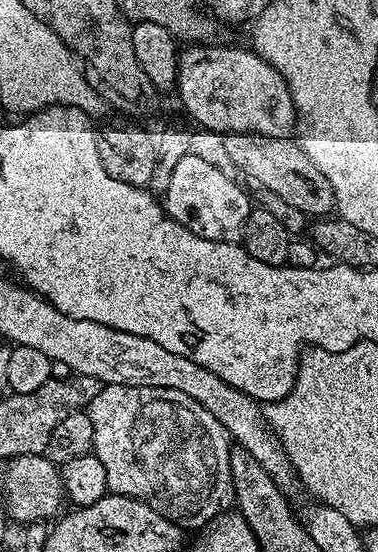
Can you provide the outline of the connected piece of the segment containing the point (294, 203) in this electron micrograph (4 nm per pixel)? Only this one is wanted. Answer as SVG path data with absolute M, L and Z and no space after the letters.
M228 133L222 138L223 149L227 152L227 157L244 173L247 177L252 177L268 193L277 195L289 203L289 207L297 207L308 218L322 219L335 209L335 196L333 187L329 187L329 179L325 179L324 173L313 164L313 159L305 155L302 145L294 140L282 137L256 137L245 133Z

